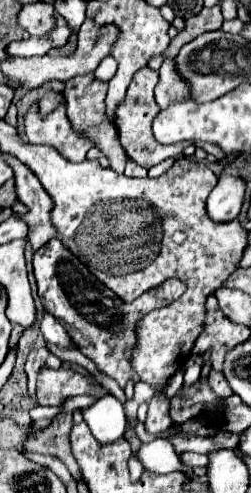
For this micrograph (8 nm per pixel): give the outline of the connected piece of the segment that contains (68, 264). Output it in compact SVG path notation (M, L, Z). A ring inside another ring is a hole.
M51 239L35 253L33 271L45 311L61 321L77 349L89 357L101 373L113 377L121 389L125 389L127 381L139 381L137 373L133 373L133 367L129 365L129 357L133 357L133 345L137 343L137 321L145 317L145 313L165 307L169 301L177 301L185 293L185 285L181 281L169 279L159 289L143 293L133 303L125 303L99 279L95 279L91 271L69 249L65 249L59 239Z

